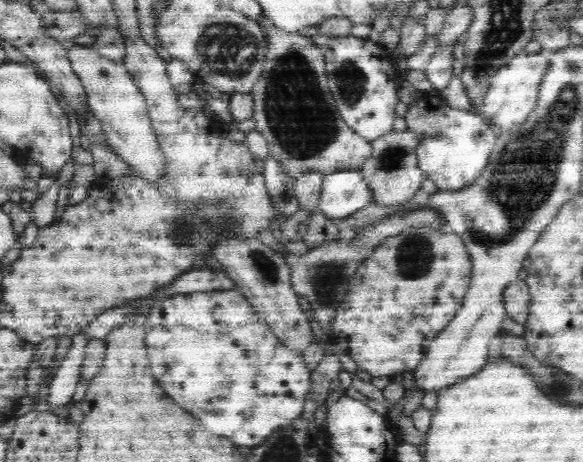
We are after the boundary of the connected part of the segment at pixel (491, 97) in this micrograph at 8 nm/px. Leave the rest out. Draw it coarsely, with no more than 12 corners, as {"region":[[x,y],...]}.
{"region":[[553,51],[521,52],[491,74],[479,111],[513,130],[537,104]]}

